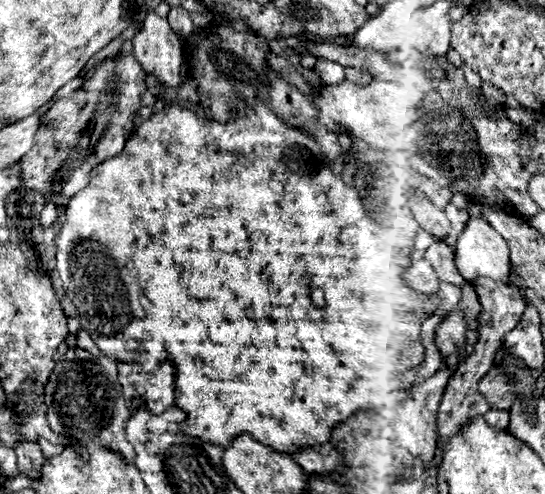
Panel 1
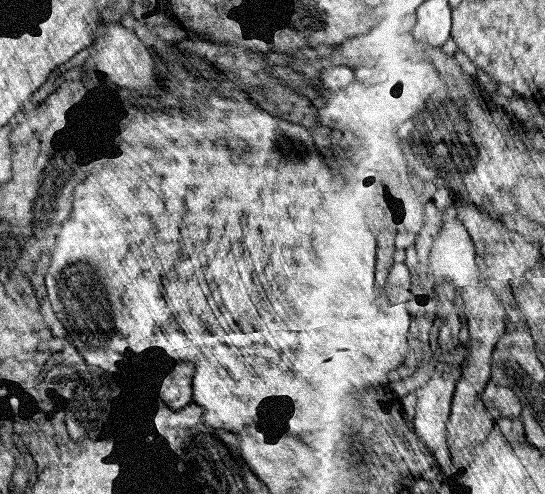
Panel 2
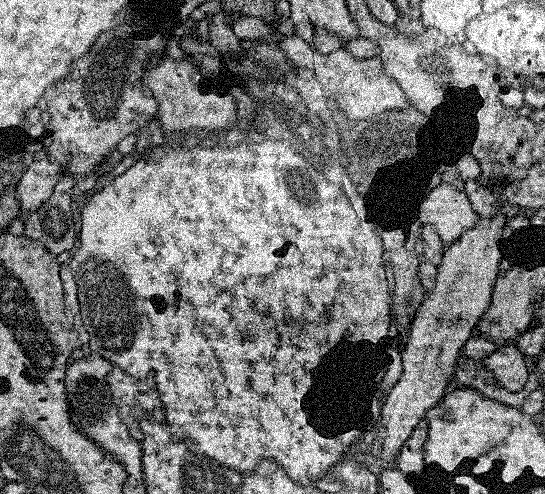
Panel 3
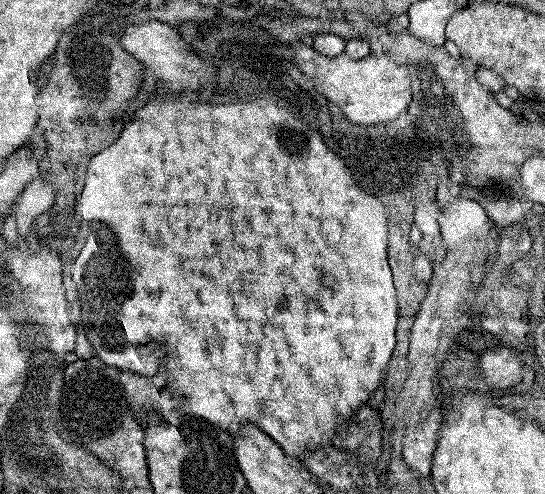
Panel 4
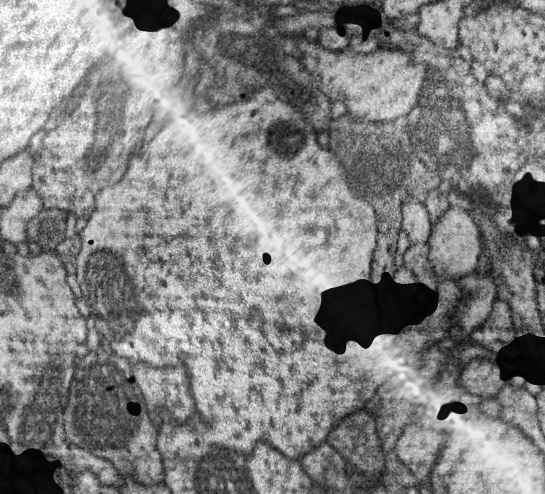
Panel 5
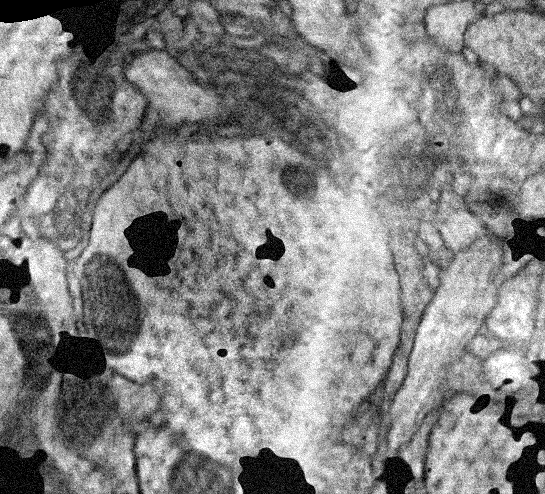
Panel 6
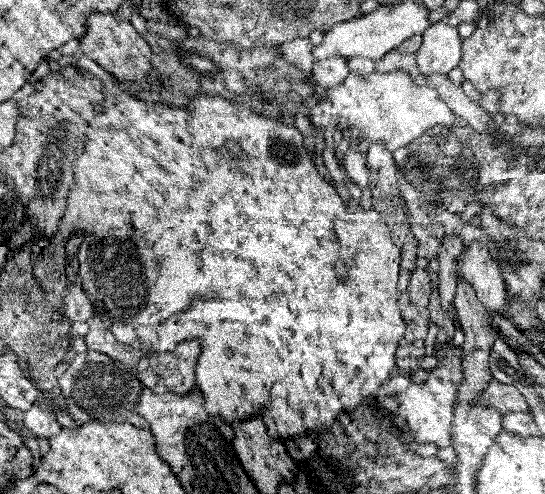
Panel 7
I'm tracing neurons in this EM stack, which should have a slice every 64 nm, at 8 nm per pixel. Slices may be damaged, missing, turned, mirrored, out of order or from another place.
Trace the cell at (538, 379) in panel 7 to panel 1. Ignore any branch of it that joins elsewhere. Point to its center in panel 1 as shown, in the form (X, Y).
(525, 340)

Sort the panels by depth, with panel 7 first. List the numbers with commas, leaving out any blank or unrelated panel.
7, 2, 1, 5, 4, 6, 3

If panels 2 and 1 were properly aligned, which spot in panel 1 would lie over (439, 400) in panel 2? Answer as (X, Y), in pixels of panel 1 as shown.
(426, 399)

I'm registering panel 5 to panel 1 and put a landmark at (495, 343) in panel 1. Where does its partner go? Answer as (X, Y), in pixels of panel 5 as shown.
(467, 342)

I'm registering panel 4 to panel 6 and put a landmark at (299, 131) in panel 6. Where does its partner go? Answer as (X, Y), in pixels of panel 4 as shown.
(292, 99)

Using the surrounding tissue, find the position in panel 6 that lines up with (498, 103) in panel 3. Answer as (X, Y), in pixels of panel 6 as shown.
(496, 113)

